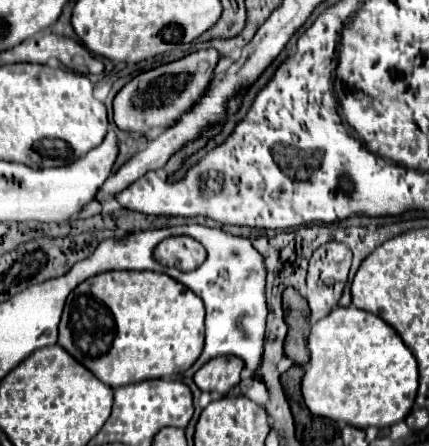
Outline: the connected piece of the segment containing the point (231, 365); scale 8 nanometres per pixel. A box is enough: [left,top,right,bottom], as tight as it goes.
[194,356,244,394]

